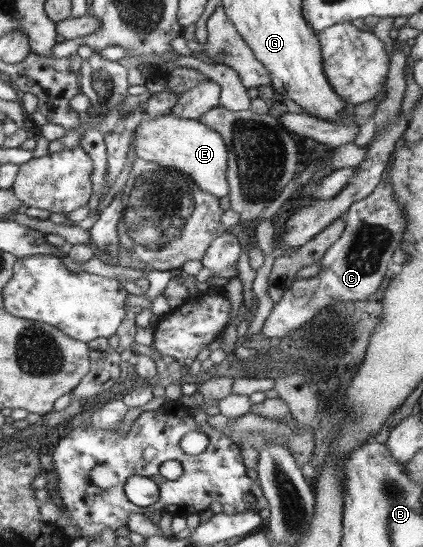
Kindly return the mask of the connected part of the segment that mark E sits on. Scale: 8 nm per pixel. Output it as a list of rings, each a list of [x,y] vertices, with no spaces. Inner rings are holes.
[[[172,113],[154,119],[146,118],[134,129],[131,142],[138,159],[186,171],[200,189],[216,195],[217,198],[229,193],[226,178],[228,168],[226,142],[216,130],[208,128],[199,120],[176,117]]]

